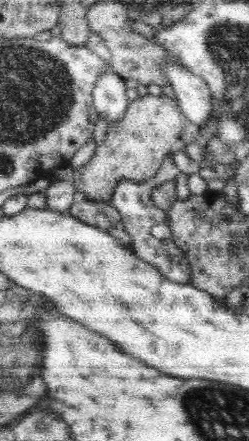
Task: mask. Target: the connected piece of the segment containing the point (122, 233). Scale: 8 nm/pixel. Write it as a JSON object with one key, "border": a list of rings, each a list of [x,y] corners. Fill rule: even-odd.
{"border":[[[78,198],[70,207],[72,216],[86,224],[92,224],[120,240],[126,247],[131,247],[131,238],[121,222],[120,214],[108,203],[94,202]]]}

